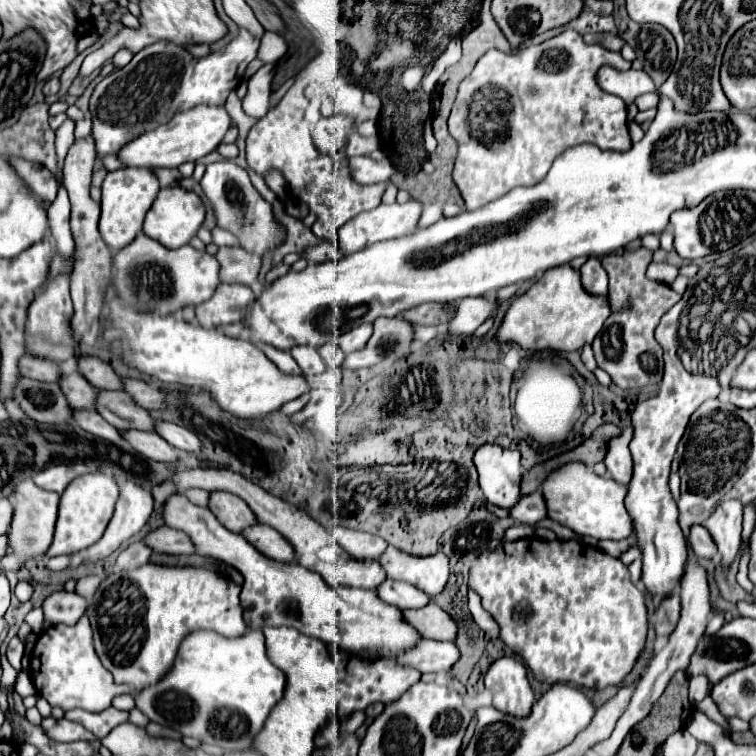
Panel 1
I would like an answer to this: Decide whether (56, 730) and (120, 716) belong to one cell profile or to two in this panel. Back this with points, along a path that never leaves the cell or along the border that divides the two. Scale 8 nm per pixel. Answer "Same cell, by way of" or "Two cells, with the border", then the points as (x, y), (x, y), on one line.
Two cells, with the border (64, 718), (83, 725), (87, 731), (90, 731), (96, 737), (96, 740)

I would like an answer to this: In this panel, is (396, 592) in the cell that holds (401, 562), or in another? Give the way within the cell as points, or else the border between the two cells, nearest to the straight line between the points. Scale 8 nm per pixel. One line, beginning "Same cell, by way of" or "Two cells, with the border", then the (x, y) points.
Two cells, with the border (386, 578), (410, 583), (421, 591), (425, 591), (431, 597)

